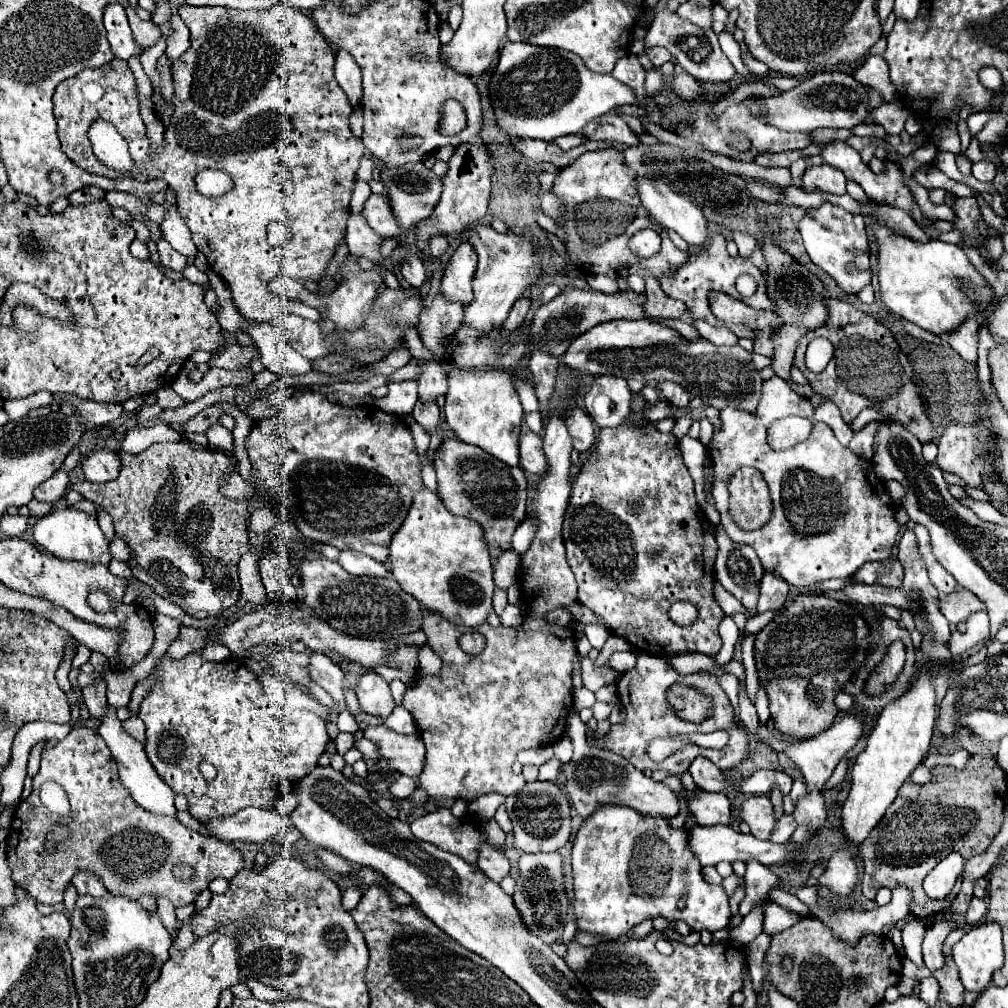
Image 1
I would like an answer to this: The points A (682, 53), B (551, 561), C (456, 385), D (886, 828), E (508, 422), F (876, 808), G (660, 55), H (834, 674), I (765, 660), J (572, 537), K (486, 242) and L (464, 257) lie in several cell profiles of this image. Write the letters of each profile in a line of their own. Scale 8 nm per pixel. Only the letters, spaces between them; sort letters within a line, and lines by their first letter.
A
B
C E
D
F
G
H I
J
K
L

